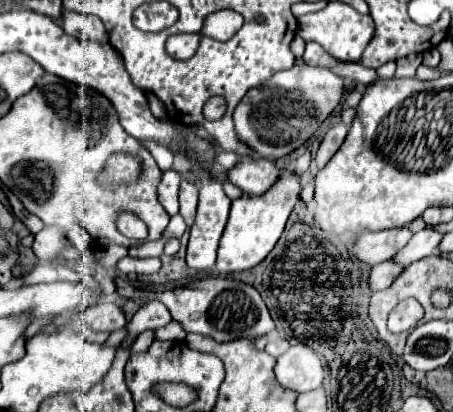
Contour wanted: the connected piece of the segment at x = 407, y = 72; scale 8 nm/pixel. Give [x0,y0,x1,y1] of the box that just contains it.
[395,54,422,77]

